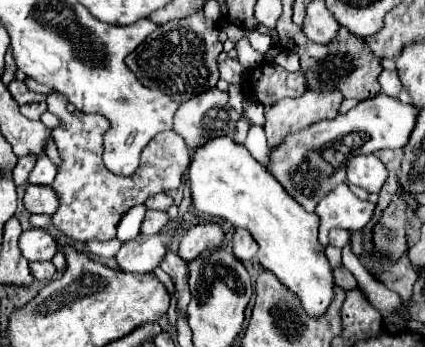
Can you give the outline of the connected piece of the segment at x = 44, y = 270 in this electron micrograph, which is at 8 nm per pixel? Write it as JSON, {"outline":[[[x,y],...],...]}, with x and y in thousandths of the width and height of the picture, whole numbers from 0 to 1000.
{"outline":[[[68,755],[68,767],[73,767],[73,784],[87,807],[120,807],[125,790],[134,784],[125,755]]]}

